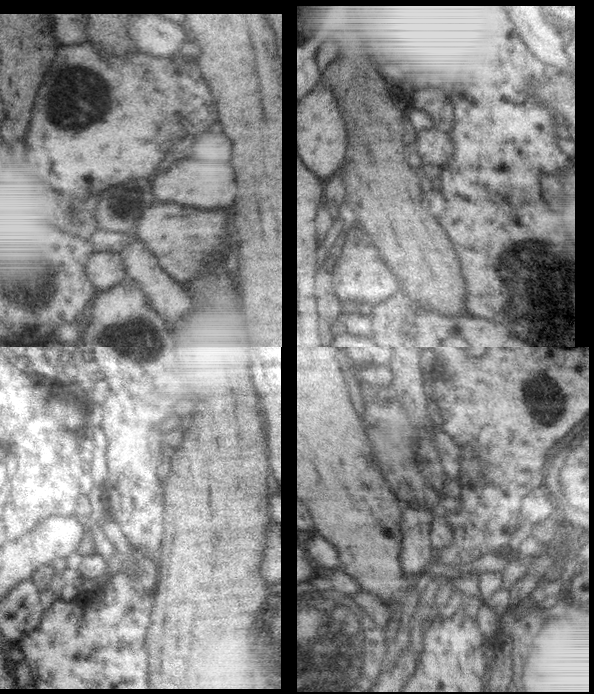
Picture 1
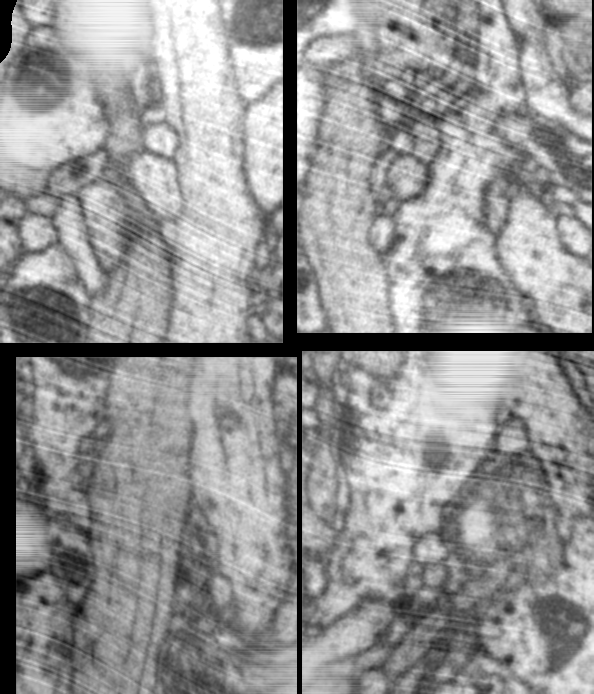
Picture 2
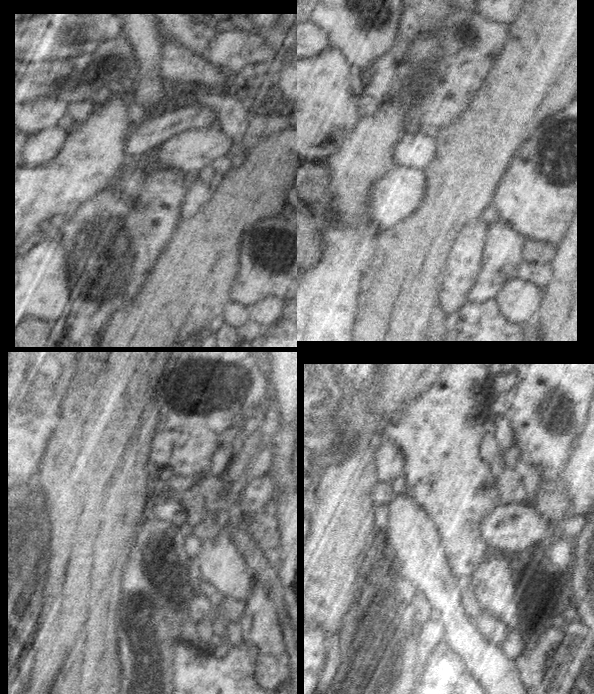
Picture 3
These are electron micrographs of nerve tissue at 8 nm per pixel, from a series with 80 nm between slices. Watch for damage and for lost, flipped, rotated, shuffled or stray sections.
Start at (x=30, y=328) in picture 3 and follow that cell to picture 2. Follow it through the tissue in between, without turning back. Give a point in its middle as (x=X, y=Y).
(x=512, y=439)

